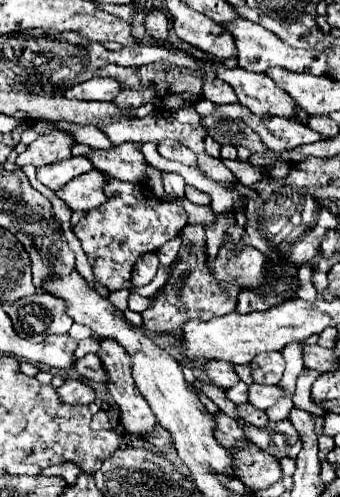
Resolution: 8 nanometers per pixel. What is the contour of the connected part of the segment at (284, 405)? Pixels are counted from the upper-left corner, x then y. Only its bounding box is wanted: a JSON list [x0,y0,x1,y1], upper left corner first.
[266,398,292,422]

